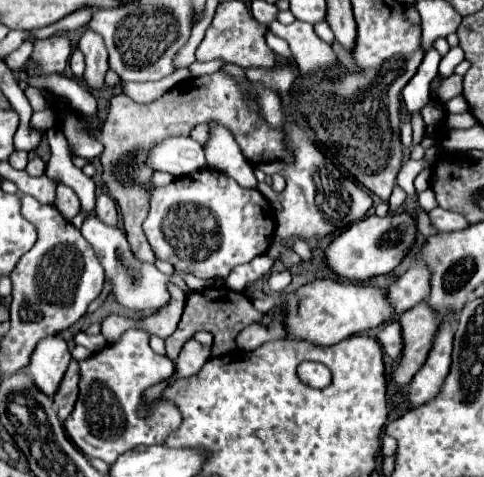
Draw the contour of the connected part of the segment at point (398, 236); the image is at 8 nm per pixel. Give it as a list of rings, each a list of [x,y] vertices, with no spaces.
[[[394,214],[394,216],[368,216],[366,220],[354,222],[350,228],[340,232],[324,250],[326,266],[346,278],[350,282],[364,282],[380,274],[388,274],[394,270],[406,252],[412,248],[416,236],[416,222],[408,214]]]

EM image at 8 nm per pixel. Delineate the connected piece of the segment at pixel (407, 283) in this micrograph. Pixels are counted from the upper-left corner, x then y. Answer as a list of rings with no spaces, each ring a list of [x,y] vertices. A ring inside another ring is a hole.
[[[412,266],[406,274],[394,280],[386,290],[388,302],[394,308],[394,314],[400,316],[406,310],[414,308],[418,302],[426,298],[426,290],[430,290],[430,270],[426,266]]]

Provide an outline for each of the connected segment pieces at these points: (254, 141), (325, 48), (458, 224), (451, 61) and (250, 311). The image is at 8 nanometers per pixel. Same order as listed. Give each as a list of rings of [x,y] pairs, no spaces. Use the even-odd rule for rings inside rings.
[[[216,72],[202,78],[192,78],[170,92],[166,92],[160,100],[154,100],[150,104],[138,104],[132,98],[120,94],[110,100],[110,110],[106,116],[106,122],[102,126],[100,142],[104,144],[102,152],[102,180],[108,186],[110,196],[116,200],[116,204],[122,210],[124,216],[124,230],[132,248],[132,254],[140,262],[154,262],[154,252],[142,232],[142,222],[146,218],[148,210],[148,198],[146,194],[150,188],[142,188],[138,184],[148,182],[152,172],[134,158],[138,150],[146,150],[146,146],[152,146],[158,138],[166,138],[166,134],[190,134],[190,130],[200,122],[222,122],[226,128],[230,128],[234,140],[238,142],[242,154],[252,164],[260,162],[272,162],[272,160],[284,160],[293,158],[291,151],[286,148],[286,132],[281,128],[270,128],[266,120],[259,114],[259,105],[254,99],[248,99],[244,88],[230,78],[224,72]]]
[[[296,20],[288,26],[284,26],[280,22],[272,22],[270,30],[278,38],[288,42],[292,56],[294,56],[302,74],[324,72],[324,70],[336,68],[336,64],[338,64],[336,54],[332,52],[328,42],[322,42],[318,38],[312,24],[306,24],[306,22],[300,22],[300,20]]]
[[[432,208],[428,212],[430,216],[430,224],[432,228],[436,228],[438,232],[450,232],[450,230],[462,230],[462,226],[468,226],[468,222],[454,212],[442,210],[442,208]]]
[[[454,46],[454,48],[450,48],[450,52],[442,58],[442,62],[440,62],[440,72],[454,72],[454,68],[460,64],[464,60],[464,52],[458,48],[458,46]]]
[[[224,286],[222,288],[204,288],[204,290],[186,290],[186,304],[184,304],[180,324],[178,324],[176,332],[170,338],[166,338],[166,356],[170,360],[176,360],[182,346],[200,330],[212,332],[212,336],[214,336],[212,358],[224,356],[236,348],[234,340],[236,340],[238,332],[260,318],[262,318],[262,312],[254,310],[252,302],[242,292],[232,292]]]

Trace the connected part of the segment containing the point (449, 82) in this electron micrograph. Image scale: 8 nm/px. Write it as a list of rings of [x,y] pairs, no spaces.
[[[452,74],[450,78],[442,80],[442,86],[438,88],[438,100],[440,102],[448,102],[454,96],[462,94],[462,76]]]

